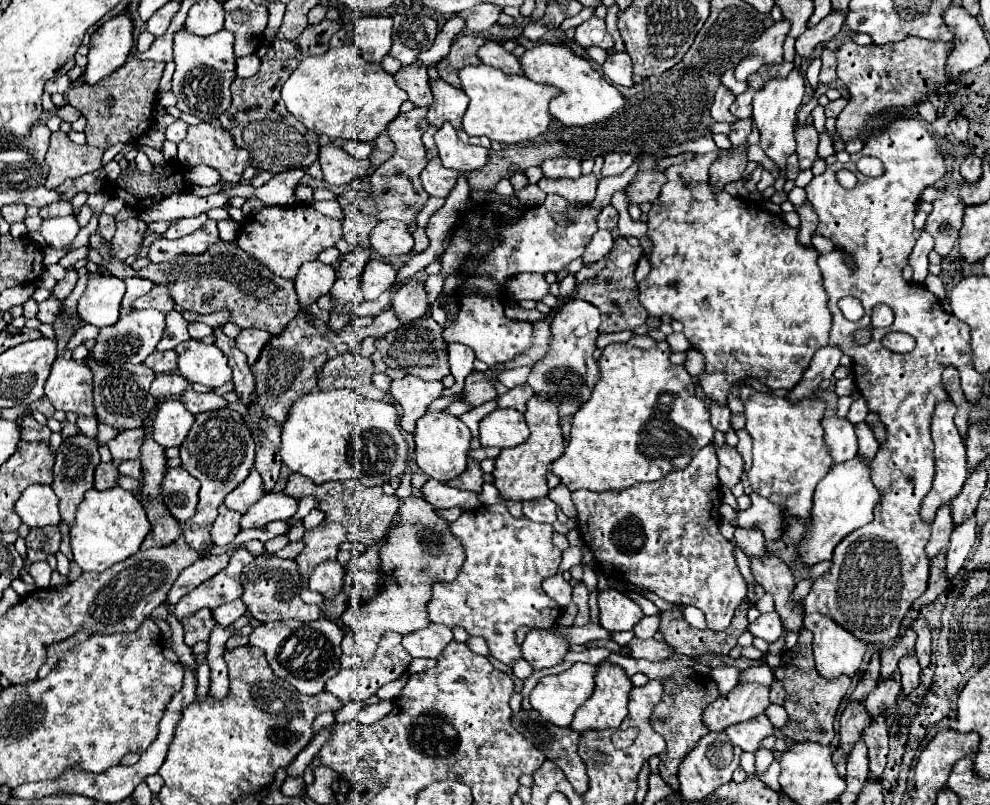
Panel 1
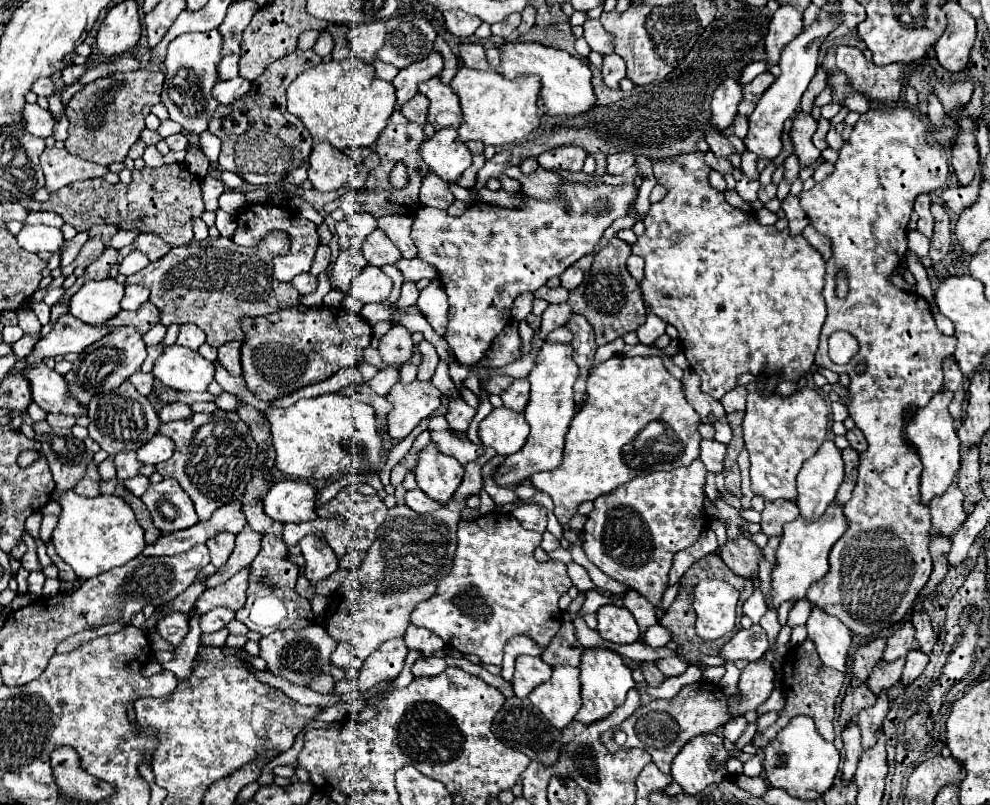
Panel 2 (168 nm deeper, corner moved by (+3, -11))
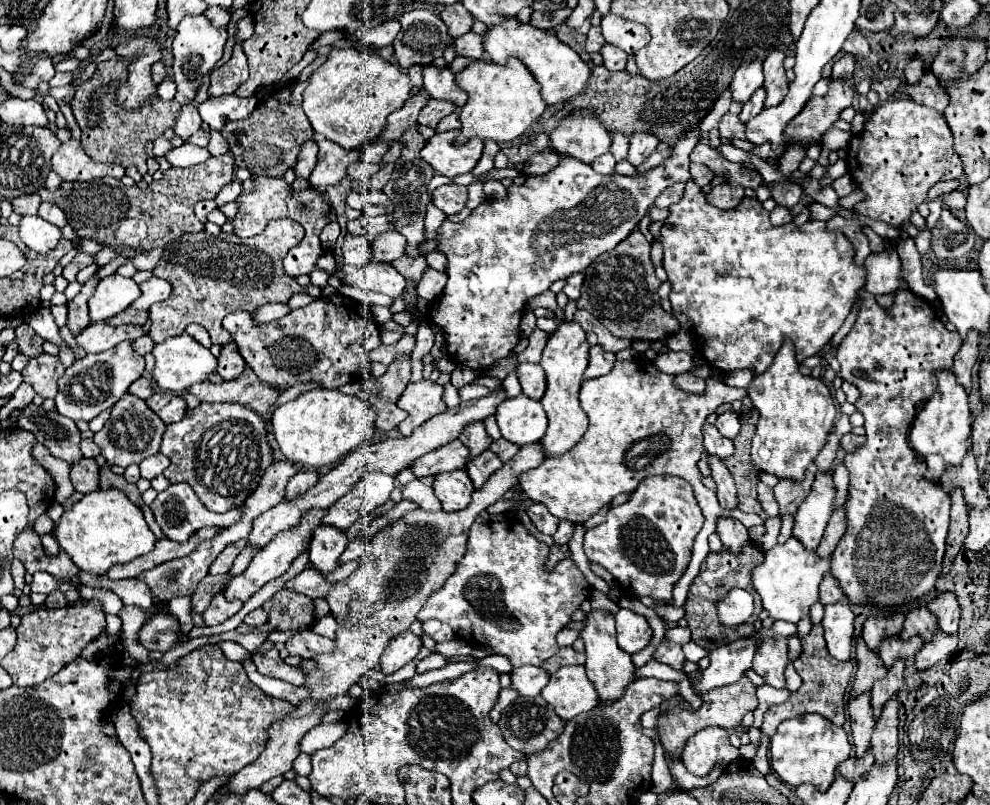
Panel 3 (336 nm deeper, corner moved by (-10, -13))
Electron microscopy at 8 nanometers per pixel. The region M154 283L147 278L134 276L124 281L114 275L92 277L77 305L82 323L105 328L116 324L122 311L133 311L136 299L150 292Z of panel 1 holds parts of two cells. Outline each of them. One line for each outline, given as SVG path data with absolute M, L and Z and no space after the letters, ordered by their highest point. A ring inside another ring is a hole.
M114 275L92 277L77 305L82 323L105 328L116 324L122 313L126 285Z
M134 276L134 278L126 278L124 281L126 285L126 292L123 296L122 311L133 311L133 304L136 299L141 298L150 292L154 283L147 278L141 278L140 276Z

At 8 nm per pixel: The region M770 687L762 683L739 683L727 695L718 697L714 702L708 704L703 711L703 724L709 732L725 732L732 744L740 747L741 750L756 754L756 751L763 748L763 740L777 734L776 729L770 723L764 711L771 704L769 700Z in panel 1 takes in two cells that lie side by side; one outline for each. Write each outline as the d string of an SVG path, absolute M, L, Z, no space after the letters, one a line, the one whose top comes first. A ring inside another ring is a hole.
M739 683L727 695L718 697L703 711L703 724L709 732L725 732L730 726L752 720L768 705L770 687L762 683Z
M761 712L758 716L752 717L752 720L730 726L725 734L736 747L755 755L756 751L763 748L763 740L777 734L777 731L768 716Z

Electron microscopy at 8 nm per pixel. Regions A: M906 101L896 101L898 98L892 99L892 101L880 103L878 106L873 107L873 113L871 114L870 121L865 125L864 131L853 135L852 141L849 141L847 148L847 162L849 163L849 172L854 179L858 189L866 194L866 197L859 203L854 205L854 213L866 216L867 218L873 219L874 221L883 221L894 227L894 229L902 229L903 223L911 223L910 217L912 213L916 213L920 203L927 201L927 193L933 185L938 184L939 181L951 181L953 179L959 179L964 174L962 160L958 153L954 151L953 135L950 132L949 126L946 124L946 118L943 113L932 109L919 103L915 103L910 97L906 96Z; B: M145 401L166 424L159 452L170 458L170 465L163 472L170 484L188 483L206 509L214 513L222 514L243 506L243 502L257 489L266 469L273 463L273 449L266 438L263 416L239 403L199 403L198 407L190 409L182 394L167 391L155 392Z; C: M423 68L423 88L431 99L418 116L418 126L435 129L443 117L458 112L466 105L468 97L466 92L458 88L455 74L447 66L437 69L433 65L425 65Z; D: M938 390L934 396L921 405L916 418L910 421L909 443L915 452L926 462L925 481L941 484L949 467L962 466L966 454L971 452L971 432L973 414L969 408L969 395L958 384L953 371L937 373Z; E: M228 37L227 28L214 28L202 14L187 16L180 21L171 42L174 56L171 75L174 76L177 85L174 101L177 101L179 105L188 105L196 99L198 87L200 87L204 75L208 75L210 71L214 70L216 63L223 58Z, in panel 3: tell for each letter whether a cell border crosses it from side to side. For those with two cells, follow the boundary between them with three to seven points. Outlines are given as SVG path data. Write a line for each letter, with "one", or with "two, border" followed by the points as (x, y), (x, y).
A: one
B: two, border (189, 408), (180, 420), (166, 425)
C: two, border (431, 98), (449, 100), (457, 109)
D: one
E: one

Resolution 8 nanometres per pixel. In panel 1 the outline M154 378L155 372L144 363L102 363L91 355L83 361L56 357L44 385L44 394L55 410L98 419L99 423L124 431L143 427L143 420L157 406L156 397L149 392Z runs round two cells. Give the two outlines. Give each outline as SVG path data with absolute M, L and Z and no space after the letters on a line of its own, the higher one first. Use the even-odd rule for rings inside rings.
M93 356L83 360L92 371L93 397L96 415L99 423L108 424L120 431L143 427L143 420L155 409L158 401L149 392L155 378L146 364L132 363L102 363Z
M56 357L44 385L44 394L55 410L97 419L93 397L93 375L83 361Z

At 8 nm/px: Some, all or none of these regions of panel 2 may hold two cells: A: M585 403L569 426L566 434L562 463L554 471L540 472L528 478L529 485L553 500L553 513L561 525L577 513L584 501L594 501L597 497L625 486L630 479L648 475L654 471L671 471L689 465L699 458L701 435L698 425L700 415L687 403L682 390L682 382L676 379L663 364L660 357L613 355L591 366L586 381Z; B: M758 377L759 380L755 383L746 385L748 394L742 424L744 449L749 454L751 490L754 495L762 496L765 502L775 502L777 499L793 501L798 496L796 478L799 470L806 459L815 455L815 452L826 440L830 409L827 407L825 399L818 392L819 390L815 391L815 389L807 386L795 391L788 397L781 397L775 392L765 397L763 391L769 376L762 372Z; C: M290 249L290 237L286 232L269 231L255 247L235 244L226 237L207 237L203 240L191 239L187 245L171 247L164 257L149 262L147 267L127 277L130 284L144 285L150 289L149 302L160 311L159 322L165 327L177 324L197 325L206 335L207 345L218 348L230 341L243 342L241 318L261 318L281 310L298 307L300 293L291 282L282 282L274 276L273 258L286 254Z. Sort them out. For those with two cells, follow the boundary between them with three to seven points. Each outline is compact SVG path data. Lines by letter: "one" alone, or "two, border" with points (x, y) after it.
A: one
B: one
C: one

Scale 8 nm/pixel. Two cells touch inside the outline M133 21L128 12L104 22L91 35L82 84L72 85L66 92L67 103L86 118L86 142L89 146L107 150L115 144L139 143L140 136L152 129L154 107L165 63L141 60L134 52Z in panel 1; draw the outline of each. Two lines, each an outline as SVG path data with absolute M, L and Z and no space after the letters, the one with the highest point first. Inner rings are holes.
M128 12L104 22L91 35L82 82L95 85L117 72L134 52L133 21Z
M133 53L129 55L128 61L106 80L95 85L75 84L69 88L65 94L66 101L86 118L84 134L89 146L105 151L115 144L134 146L139 143L140 136L152 129L154 124L153 112L164 66L165 63L162 62L141 60Z

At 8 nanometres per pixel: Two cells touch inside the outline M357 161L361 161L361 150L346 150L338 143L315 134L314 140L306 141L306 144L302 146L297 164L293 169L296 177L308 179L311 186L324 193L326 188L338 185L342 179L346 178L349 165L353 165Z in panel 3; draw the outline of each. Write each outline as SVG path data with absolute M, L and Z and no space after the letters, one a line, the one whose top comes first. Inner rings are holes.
M318 134L314 140L319 148L318 162L309 182L317 191L324 193L326 188L338 185L347 177L349 165L361 161L361 150L346 150Z
M315 140L306 141L306 144L302 146L301 153L298 155L297 164L293 168L296 177L310 180L310 175L312 175L318 162L318 153L319 148Z

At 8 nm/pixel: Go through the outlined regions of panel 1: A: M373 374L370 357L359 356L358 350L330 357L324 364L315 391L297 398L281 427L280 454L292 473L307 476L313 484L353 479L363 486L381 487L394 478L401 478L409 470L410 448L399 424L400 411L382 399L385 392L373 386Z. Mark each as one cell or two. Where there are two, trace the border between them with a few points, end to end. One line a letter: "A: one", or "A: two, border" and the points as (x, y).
A: two, border (317, 388), (328, 390), (350, 387), (365, 397), (381, 399)

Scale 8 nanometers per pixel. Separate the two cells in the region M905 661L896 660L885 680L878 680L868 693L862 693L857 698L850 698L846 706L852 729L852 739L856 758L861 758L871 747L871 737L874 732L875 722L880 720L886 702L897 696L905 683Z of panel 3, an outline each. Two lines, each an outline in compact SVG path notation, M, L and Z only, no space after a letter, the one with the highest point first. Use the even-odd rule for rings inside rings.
M896 660L896 663L888 670L885 680L878 680L872 690L869 691L875 722L880 720L886 702L890 702L892 697L897 696L905 683L903 674L905 672L904 663L904 660Z
M870 692L862 693L857 698L850 698L846 706L846 714L849 715L852 729L852 739L856 758L861 758L871 747L871 737L875 728L875 721L871 707Z

